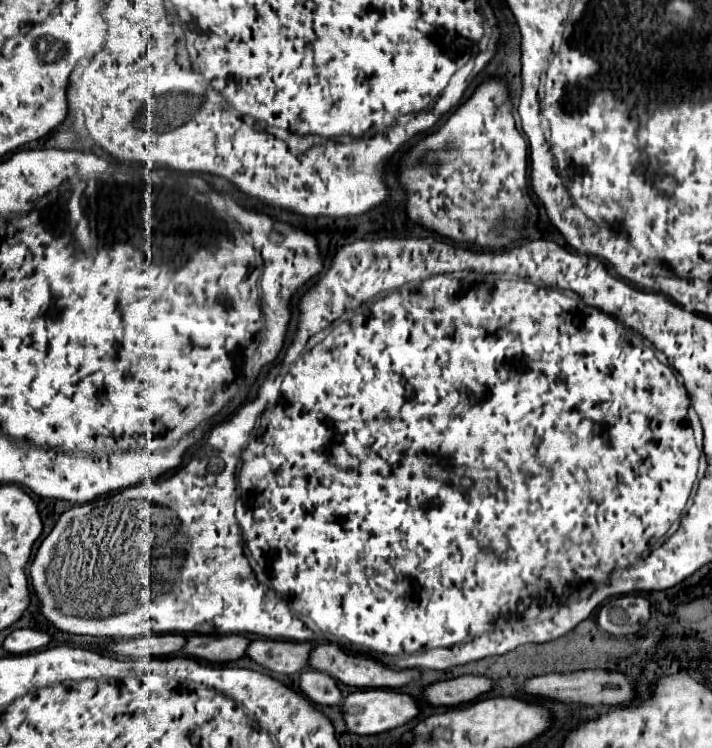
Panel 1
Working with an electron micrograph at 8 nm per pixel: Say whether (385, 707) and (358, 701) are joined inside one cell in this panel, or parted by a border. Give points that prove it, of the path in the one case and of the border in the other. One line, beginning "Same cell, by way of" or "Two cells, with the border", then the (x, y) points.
Same cell, by way of (378, 702)

